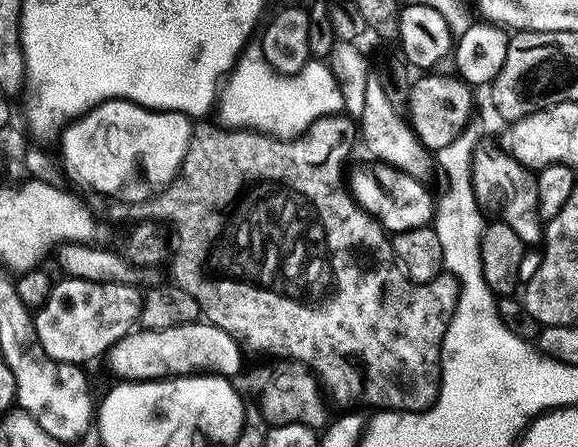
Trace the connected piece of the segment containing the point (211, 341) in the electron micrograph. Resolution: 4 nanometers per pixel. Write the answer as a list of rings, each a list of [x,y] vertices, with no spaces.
[[[197,322],[174,326],[166,330],[133,330],[117,340],[106,353],[108,368],[124,382],[162,380],[173,376],[215,374],[236,378],[240,372],[241,345],[225,328],[216,324]]]

